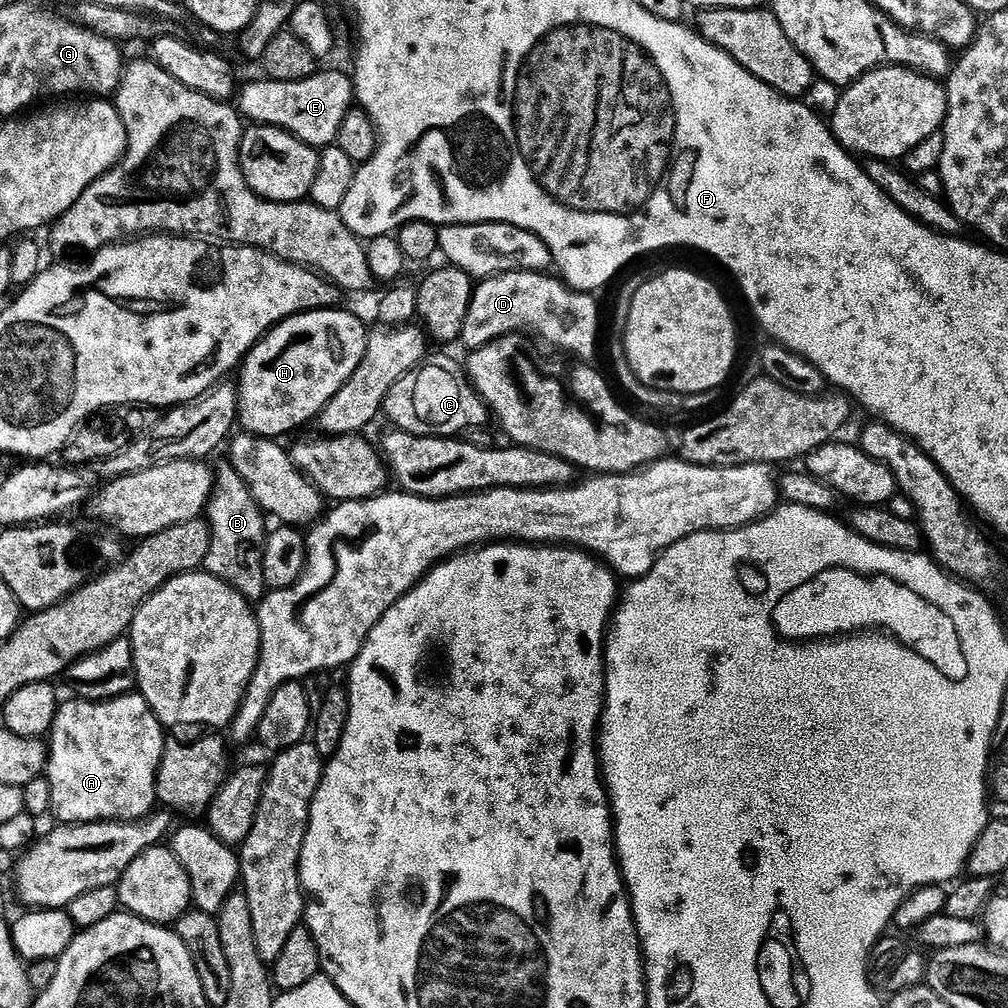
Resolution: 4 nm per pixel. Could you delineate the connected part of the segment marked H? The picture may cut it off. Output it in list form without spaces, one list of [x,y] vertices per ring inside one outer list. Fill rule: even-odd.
[[[343,307],[315,308],[312,312],[297,312],[281,324],[267,329],[238,368],[236,397],[238,424],[245,433],[259,437],[283,438],[287,432],[303,426],[307,420],[315,421],[320,412],[342,390],[344,383],[358,370],[368,345],[369,325],[366,326],[352,312],[343,312]]]

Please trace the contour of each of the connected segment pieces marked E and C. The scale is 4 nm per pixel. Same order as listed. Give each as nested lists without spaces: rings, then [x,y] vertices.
[[[320,70],[302,82],[259,79],[239,89],[238,111],[245,121],[286,130],[317,150],[335,145],[338,126],[342,126],[342,118],[354,107],[351,75]]]
[[[435,353],[390,388],[382,412],[399,431],[415,436],[452,438],[461,435],[464,430],[480,428],[490,420],[489,410],[484,400],[474,391],[463,365],[459,365],[450,356]]]

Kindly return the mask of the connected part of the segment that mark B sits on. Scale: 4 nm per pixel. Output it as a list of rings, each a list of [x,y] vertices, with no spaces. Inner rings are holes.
[[[229,462],[215,467],[212,494],[204,516],[211,530],[211,540],[203,571],[226,582],[250,602],[262,600],[267,591],[262,574],[262,554],[268,526],[264,524],[266,518],[262,509]]]

